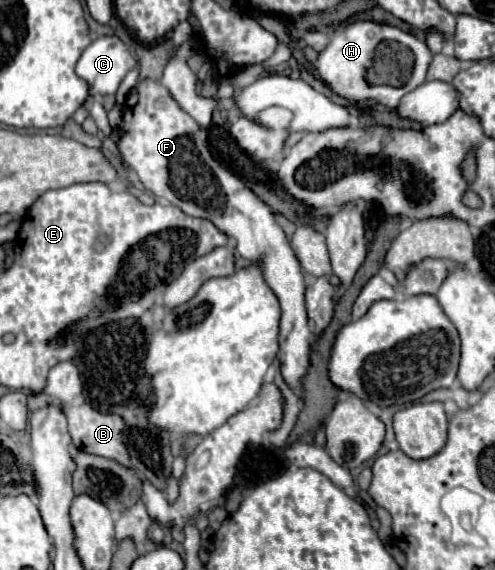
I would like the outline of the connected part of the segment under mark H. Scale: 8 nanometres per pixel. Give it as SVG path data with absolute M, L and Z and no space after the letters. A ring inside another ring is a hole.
M355 22L355 24L349 24L345 28L339 28L331 34L331 42L329 46L319 54L317 62L315 62L315 68L319 72L319 76L323 78L323 82L327 82L331 86L331 90L347 100L357 100L357 102L363 102L363 100L377 100L381 104L385 104L387 108L395 110L397 104L401 102L401 98L405 94L409 94L411 90L419 88L423 82L425 82L425 76L427 76L427 70L431 66L431 60L433 60L433 54L431 50L427 48L425 42L417 40L413 34L407 34L395 26L389 26L389 24L377 24L377 22ZM383 40L393 40L393 42L399 42L403 46L407 46L411 52L417 52L417 64L415 64L415 72L409 80L407 86L403 88L391 88L391 86L377 86L377 84L369 84L367 82L367 70L373 66L375 62L375 48L379 42Z

